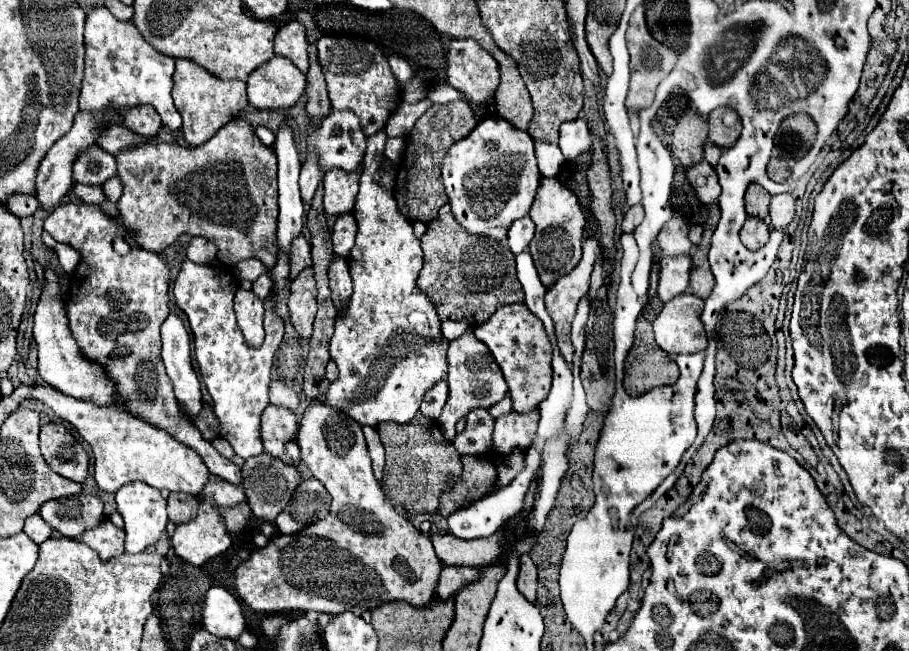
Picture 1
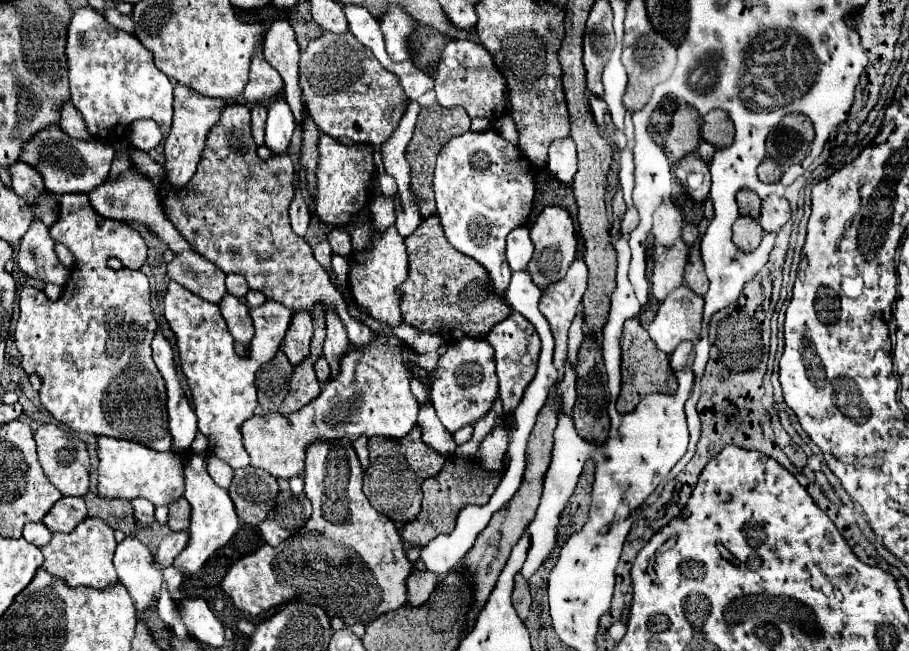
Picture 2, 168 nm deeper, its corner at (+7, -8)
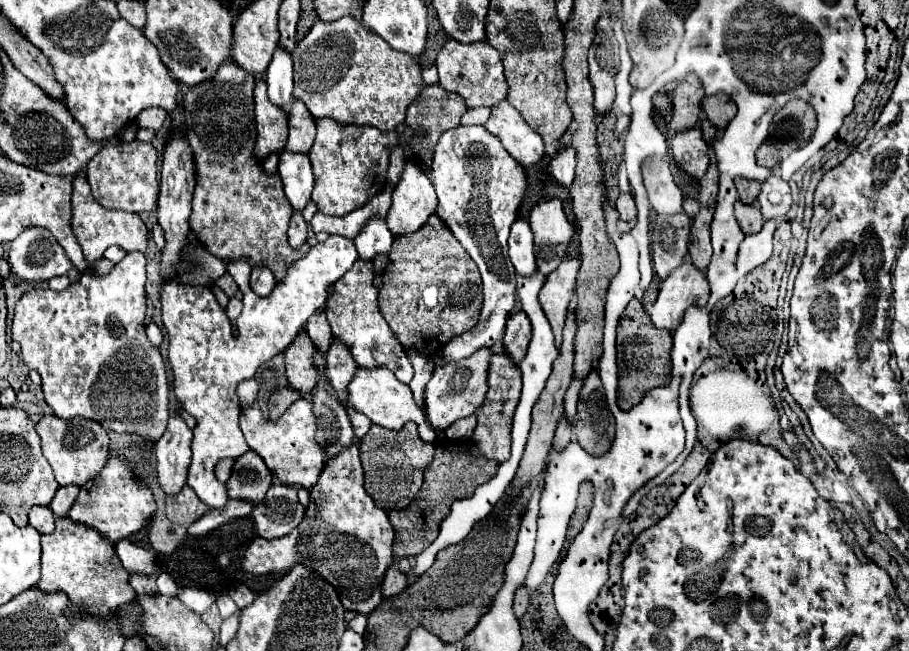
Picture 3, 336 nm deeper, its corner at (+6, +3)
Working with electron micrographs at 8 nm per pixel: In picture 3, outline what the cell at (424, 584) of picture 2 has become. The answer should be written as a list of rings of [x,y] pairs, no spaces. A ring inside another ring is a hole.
[[[393,565],[391,569],[387,569],[385,579],[383,579],[383,597],[393,597],[399,595],[403,589],[407,587],[407,573],[399,571],[397,565]]]

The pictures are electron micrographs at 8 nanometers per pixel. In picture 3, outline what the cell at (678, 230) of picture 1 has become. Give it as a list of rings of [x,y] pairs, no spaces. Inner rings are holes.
[[[651,157],[643,163],[643,181],[647,187],[649,203],[659,215],[675,215],[681,213],[683,195],[681,189],[675,185],[669,161],[661,157]]]

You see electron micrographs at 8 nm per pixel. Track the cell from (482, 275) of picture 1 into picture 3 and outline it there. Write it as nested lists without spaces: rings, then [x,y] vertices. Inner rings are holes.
[[[437,215],[415,233],[395,237],[389,267],[383,273],[379,307],[403,347],[417,347],[427,357],[479,321],[483,287],[479,269]]]

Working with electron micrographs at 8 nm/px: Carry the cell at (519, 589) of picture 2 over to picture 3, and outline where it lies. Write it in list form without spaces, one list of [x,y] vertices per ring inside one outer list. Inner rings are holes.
[[[521,585],[521,587],[515,591],[515,599],[513,599],[515,615],[517,615],[517,617],[523,617],[527,605],[529,605],[529,591],[527,591],[525,585]]]

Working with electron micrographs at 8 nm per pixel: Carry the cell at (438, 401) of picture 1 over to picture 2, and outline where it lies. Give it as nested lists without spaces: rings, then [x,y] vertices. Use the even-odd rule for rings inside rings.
[[[410,380],[410,390],[420,400],[420,404],[424,404],[428,400],[428,396],[430,396],[430,390],[422,382],[418,382],[418,380]]]

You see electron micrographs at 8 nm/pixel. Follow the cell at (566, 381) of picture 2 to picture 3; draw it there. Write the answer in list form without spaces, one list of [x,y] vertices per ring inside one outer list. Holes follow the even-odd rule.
[[[563,417],[559,423],[557,423],[557,431],[555,431],[555,441],[553,441],[553,449],[561,451],[573,437],[573,427],[571,423]]]

